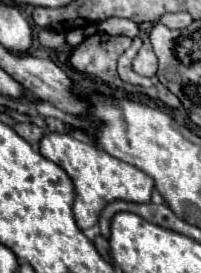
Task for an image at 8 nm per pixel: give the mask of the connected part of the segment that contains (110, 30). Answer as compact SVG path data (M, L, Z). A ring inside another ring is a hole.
M111 17L97 24L99 32L106 32L108 35L128 35L128 37L136 37L138 33L138 25L128 21L128 19Z

